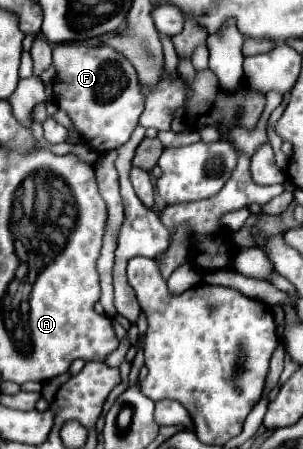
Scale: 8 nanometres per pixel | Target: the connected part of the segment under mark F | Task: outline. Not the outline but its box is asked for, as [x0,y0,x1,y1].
[52,42,144,152]

